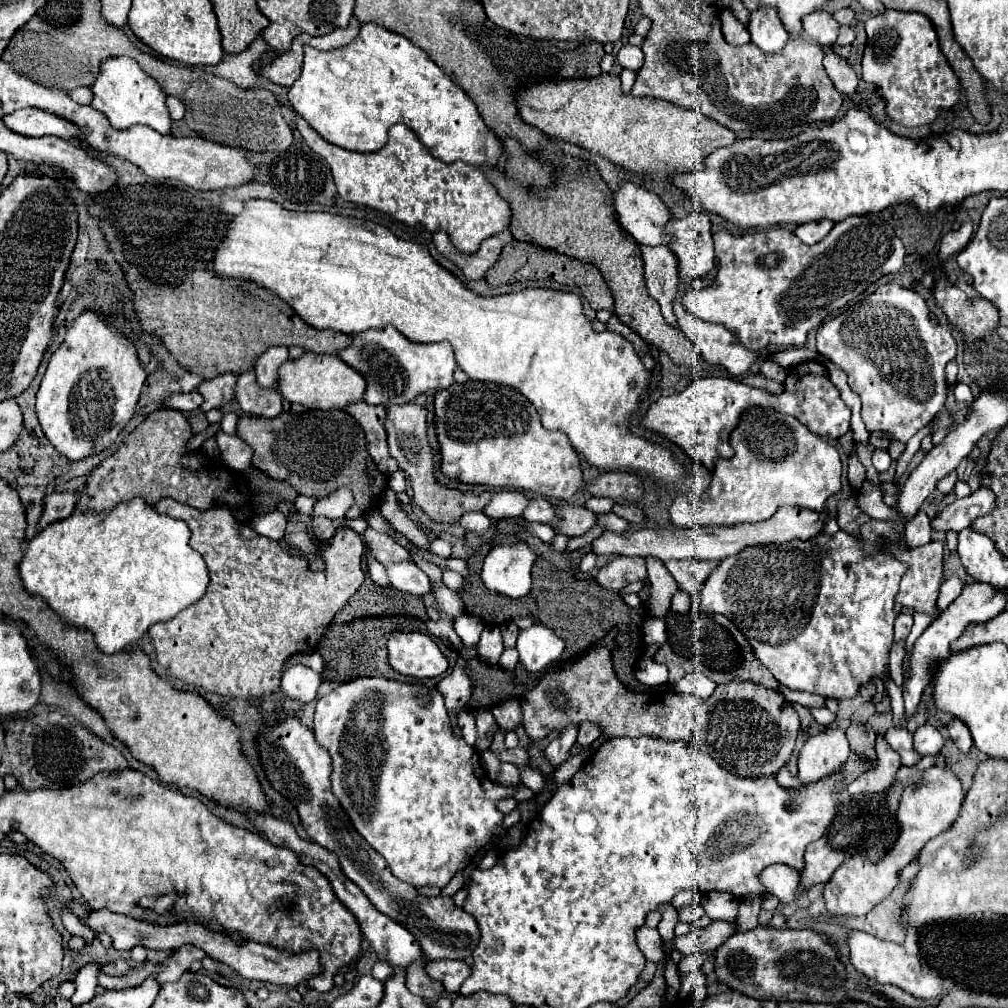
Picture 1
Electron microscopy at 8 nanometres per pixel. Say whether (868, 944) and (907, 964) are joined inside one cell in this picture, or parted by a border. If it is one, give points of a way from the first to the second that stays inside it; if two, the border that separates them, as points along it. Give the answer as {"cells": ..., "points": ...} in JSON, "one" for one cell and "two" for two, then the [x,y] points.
{"cells":"one","points":[[886,958]]}

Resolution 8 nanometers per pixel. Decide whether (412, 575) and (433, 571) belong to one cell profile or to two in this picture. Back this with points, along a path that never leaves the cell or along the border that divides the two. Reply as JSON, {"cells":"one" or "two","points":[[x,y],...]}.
{"cells":"two","points":[[412,560],[428,575],[430,583]]}

